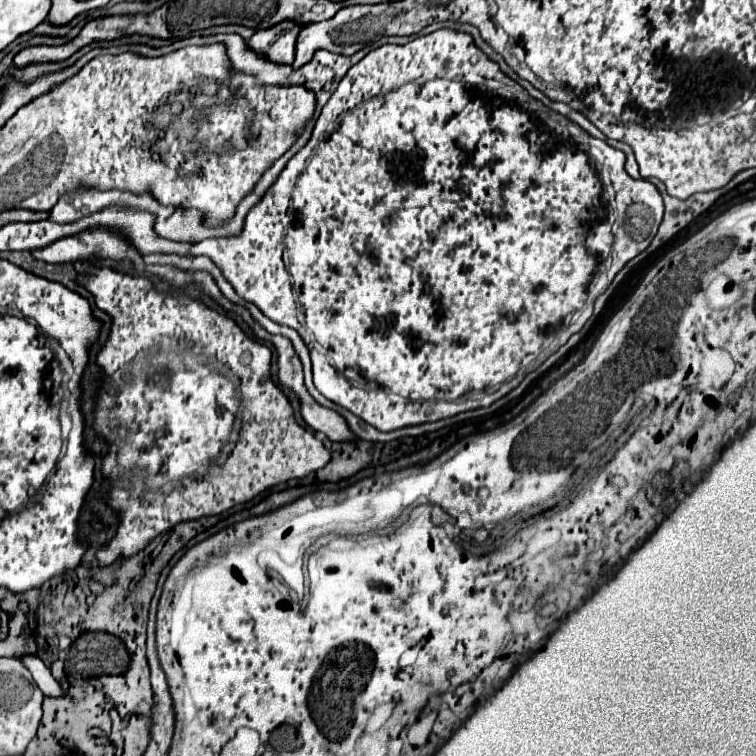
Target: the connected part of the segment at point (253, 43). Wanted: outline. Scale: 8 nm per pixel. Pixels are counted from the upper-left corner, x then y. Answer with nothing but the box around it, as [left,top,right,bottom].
[247,21,301,65]

